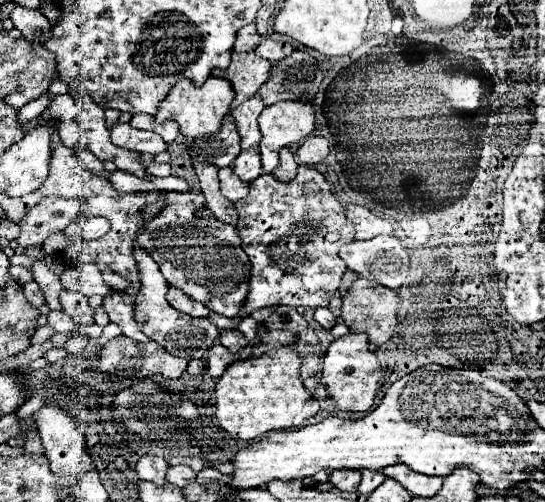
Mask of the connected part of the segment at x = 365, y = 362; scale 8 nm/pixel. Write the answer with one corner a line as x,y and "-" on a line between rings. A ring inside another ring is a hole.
349,333
345,337
335,339
323,359
321,369
321,381
329,389
329,397
335,401
335,405
343,411
369,411
381,379
381,365
377,355
369,349
369,341
365,333

